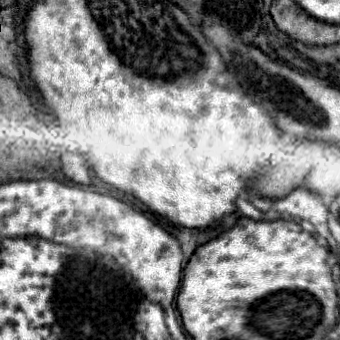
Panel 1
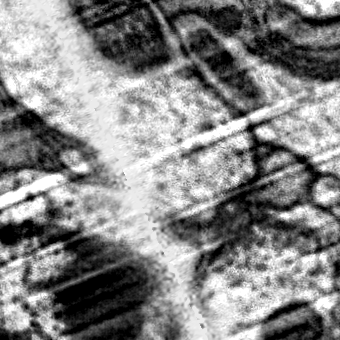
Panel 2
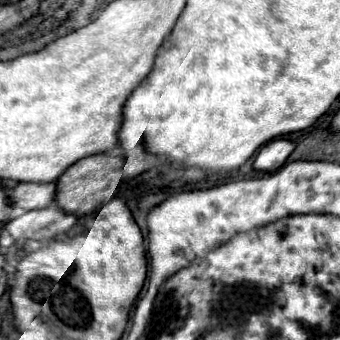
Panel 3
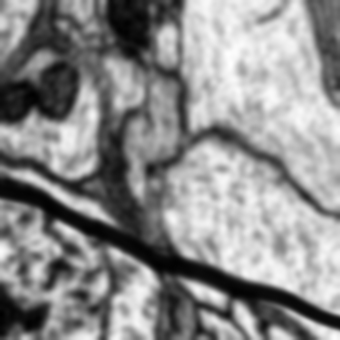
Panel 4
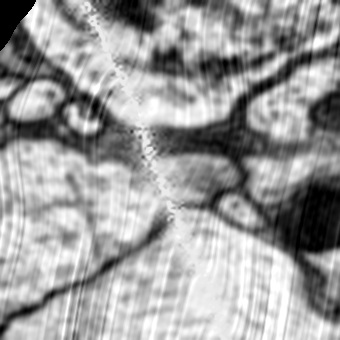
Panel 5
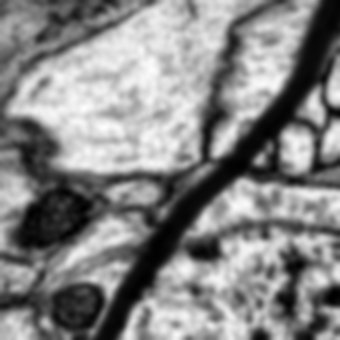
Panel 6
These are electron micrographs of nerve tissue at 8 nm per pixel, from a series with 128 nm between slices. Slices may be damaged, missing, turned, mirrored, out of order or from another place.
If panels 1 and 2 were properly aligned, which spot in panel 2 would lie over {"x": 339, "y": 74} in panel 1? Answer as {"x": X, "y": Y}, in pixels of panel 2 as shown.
{"x": 326, "y": 85}

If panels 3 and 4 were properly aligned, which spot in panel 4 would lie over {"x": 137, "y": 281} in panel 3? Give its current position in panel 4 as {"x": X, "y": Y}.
{"x": 45, "y": 172}

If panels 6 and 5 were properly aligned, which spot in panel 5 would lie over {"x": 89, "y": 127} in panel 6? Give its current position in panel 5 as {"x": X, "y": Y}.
{"x": 213, "y": 263}

